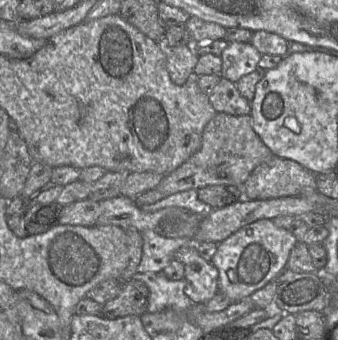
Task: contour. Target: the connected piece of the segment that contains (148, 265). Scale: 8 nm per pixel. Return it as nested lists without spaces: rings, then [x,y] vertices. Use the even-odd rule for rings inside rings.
[[[145,230],[141,232],[143,239],[142,257],[137,267],[137,272],[132,279],[142,281],[148,288],[147,312],[155,313],[165,309],[173,309],[177,312],[187,312],[192,306],[193,302],[185,295],[185,280],[169,280],[163,269],[175,257],[175,253],[187,244],[193,244],[193,240],[186,238],[166,238],[152,230]]]

